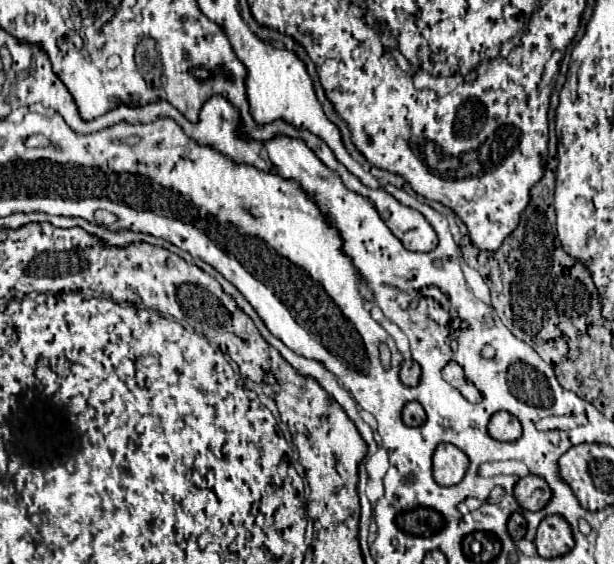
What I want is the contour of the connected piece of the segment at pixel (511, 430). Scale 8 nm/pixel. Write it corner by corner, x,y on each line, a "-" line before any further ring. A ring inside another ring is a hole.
498,411
492,415
492,419
488,423
488,433
496,441
516,441
522,435
522,425
514,415
510,415
506,411

